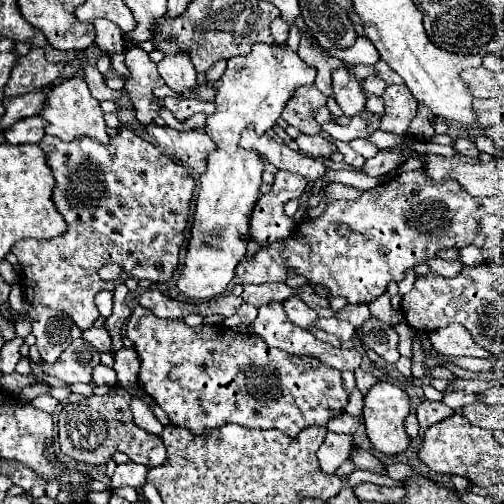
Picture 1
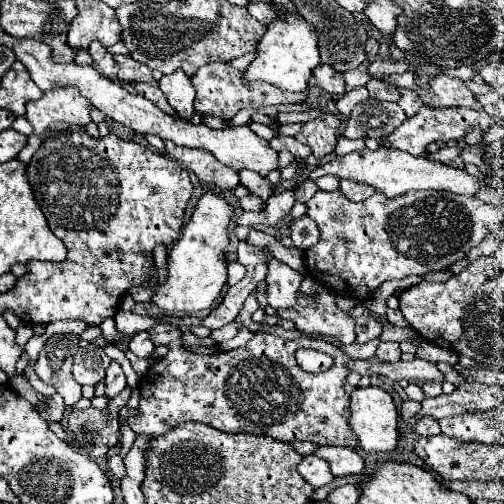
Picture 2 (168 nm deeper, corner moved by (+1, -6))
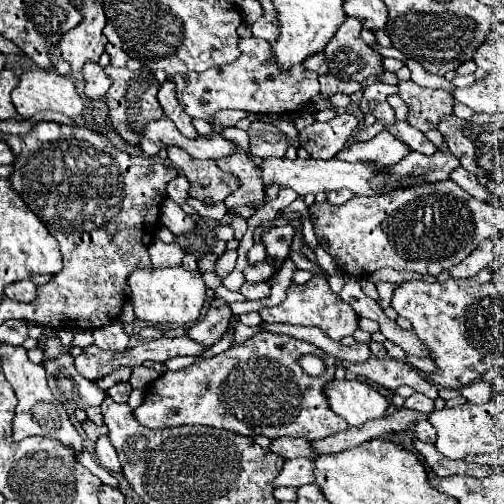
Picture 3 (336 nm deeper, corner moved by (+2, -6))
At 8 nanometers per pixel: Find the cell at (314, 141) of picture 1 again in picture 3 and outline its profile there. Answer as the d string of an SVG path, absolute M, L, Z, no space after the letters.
M252 122L250 130L250 152L260 158L284 158L290 148L288 136L274 124Z

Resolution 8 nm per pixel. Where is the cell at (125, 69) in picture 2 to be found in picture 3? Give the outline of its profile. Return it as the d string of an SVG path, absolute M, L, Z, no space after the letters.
M106 44L106 52L108 52L108 56L110 56L110 64L112 66L128 66L128 56L124 54L124 50L118 50L116 46L112 46L112 44Z

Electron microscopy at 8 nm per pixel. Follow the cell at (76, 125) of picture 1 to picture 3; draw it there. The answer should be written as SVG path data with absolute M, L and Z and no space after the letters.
M28 70L20 76L20 84L12 90L12 102L24 120L30 120L36 112L52 110L70 118L78 118L84 110L84 102L72 80L56 74L54 70Z

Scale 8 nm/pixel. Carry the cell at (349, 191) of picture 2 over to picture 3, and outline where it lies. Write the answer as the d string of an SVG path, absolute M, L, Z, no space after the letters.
M332 190L332 192L326 194L326 200L328 200L330 204L344 204L344 202L348 202L352 196L354 196L354 194L350 194L350 190Z

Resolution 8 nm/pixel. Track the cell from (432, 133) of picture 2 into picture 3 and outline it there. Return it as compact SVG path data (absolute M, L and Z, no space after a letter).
M382 130L372 140L350 144L338 154L338 158L348 160L348 162L372 160L382 166L392 166L410 152L412 152L410 146L406 146L400 138L394 138L394 134L388 134L388 130Z

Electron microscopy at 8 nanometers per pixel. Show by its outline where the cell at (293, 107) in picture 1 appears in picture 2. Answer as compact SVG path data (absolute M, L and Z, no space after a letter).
M323 114L317 120L305 122L303 130L295 136L301 144L307 144L313 150L313 156L323 160L335 150L337 144L337 128L343 124L339 116Z

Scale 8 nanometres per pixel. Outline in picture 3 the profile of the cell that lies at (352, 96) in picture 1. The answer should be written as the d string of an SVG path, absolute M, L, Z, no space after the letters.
M322 52L306 58L304 68L310 70L310 72L316 72L316 74L320 74L320 76L328 74L328 65L327 62L324 62L324 54L322 54Z

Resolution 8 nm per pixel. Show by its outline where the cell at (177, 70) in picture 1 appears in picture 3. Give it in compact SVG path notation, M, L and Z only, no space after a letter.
M166 80L160 90L158 90L158 102L164 110L164 114L176 124L176 128L188 136L188 138L196 138L198 132L192 124L192 118L182 110L182 104L178 102L178 96L176 96L176 90L174 90L174 82L172 80Z

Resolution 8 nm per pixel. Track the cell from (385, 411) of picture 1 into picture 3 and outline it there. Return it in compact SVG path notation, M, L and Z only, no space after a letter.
M334 380L326 386L326 396L332 410L350 426L364 426L368 420L384 418L388 408L388 400L374 386L358 380Z

